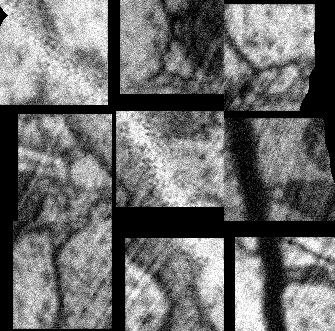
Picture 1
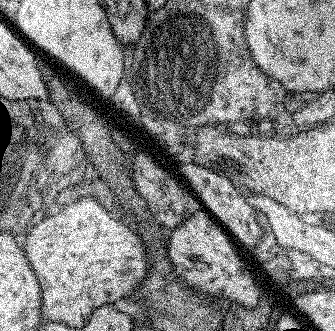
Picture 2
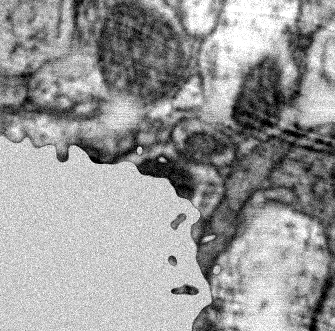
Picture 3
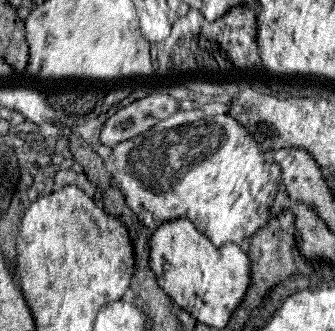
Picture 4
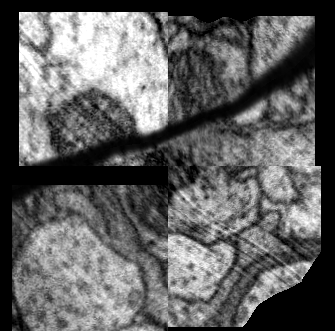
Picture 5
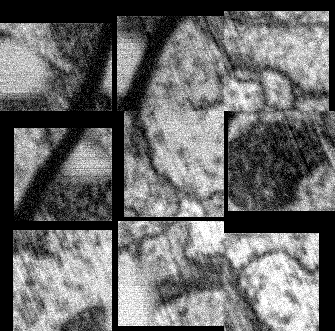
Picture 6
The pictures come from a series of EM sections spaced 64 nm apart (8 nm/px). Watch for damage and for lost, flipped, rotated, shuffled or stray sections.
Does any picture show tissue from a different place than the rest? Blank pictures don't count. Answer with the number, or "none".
none

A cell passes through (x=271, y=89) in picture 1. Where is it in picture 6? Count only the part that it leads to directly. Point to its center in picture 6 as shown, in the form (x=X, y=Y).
(x=191, y=211)

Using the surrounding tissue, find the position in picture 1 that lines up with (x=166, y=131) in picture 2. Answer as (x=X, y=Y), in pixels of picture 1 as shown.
(x=219, y=87)

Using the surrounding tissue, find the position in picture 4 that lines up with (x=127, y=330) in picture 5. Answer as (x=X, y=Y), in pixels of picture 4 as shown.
(x=119, y=304)

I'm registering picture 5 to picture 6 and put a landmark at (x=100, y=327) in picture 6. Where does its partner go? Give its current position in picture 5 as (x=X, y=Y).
(x=88, y=115)

